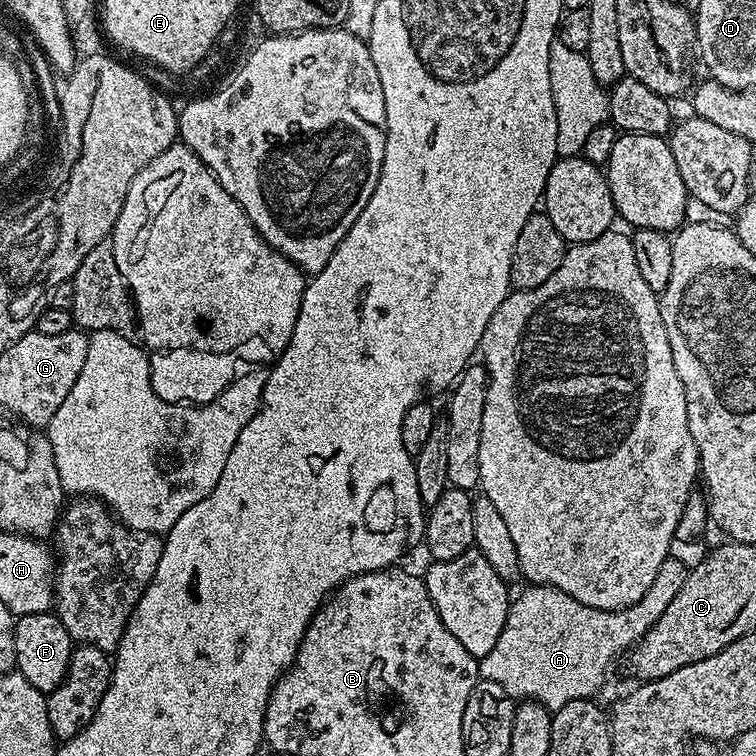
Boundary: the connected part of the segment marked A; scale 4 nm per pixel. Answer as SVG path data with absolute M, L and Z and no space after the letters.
M670 558L658 570L658 578L654 584L636 604L629 608L619 608L617 612L603 612L597 608L584 606L570 594L549 584L538 584L525 587L520 597L513 599L508 605L506 626L502 626L502 634L498 634L498 642L494 642L494 650L490 654L479 657L480 675L485 680L498 682L506 694L510 694L517 701L535 700L536 703L549 710L566 706L566 702L575 700L590 700L597 694L596 691L604 684L608 676L608 667L615 662L616 656L623 657L628 649L641 640L658 618L662 618L662 610L674 602L674 594L684 585L686 564L676 558Z

